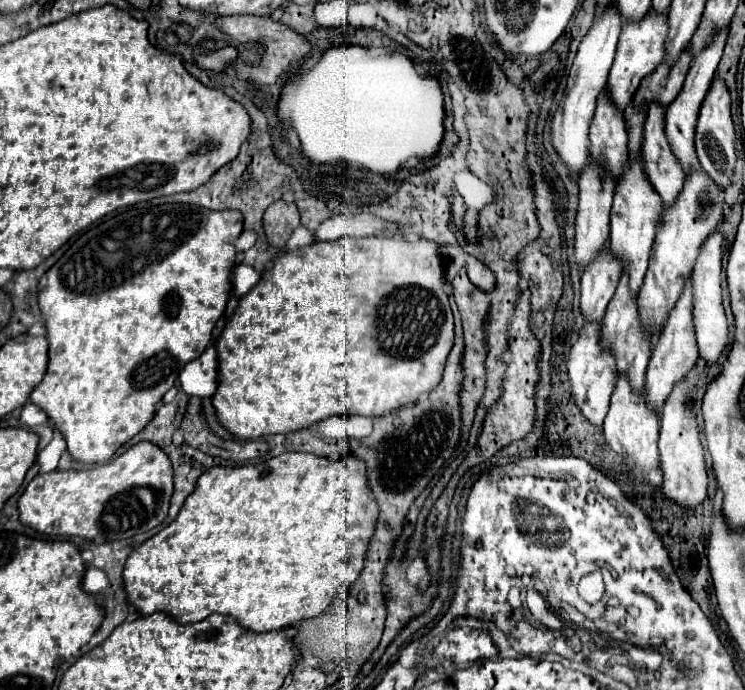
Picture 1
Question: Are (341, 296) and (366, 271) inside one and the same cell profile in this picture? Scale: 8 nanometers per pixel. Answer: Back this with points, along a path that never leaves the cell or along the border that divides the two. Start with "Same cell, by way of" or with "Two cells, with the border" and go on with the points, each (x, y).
Same cell, by way of (344, 295)

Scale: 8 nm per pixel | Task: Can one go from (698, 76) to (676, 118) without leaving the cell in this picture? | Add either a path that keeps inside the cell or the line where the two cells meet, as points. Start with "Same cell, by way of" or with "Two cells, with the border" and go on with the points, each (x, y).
Same cell, by way of (679, 116)

